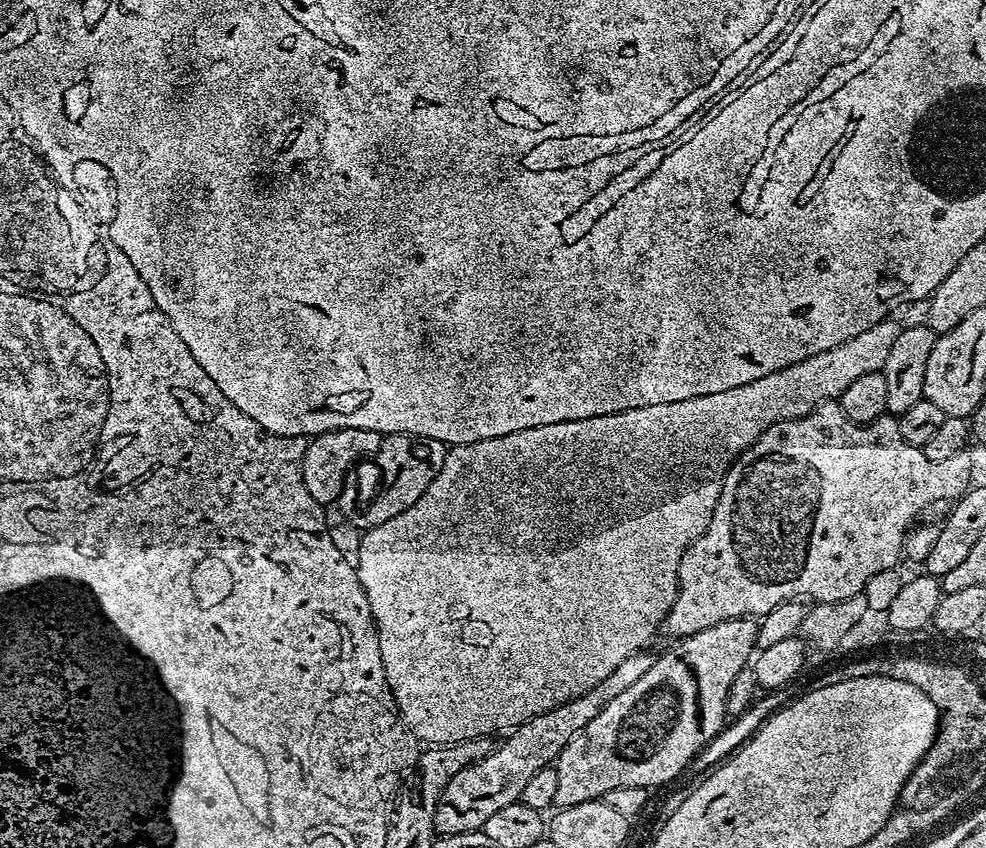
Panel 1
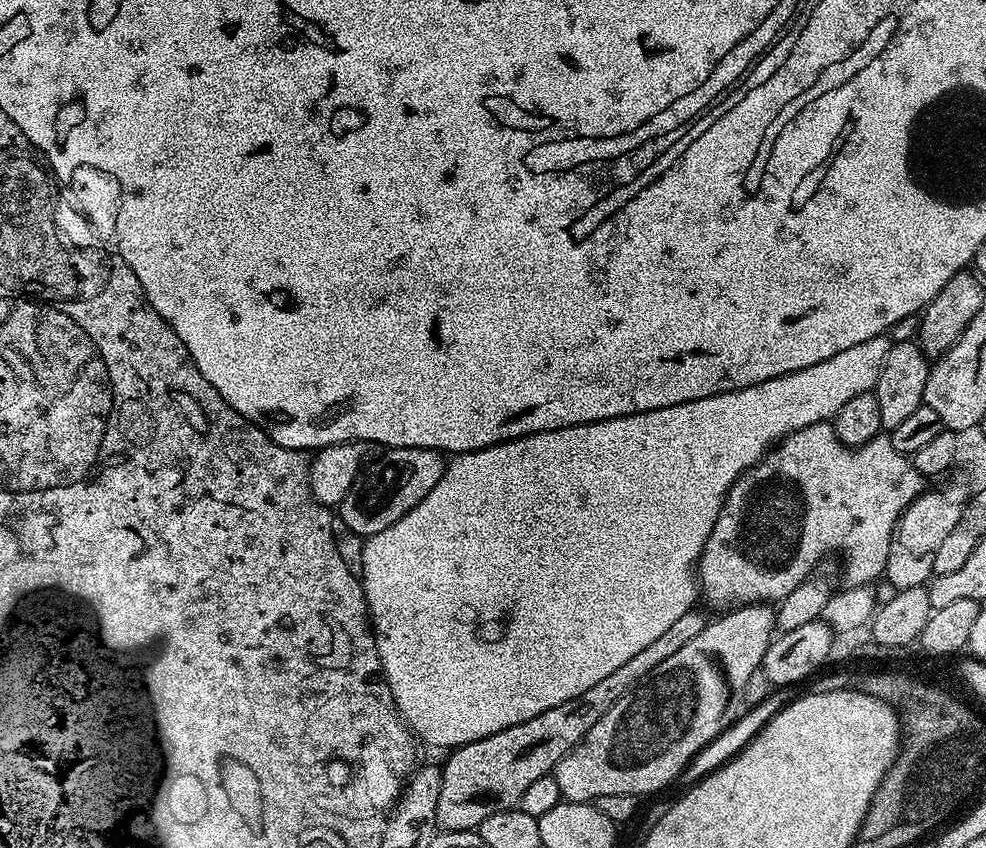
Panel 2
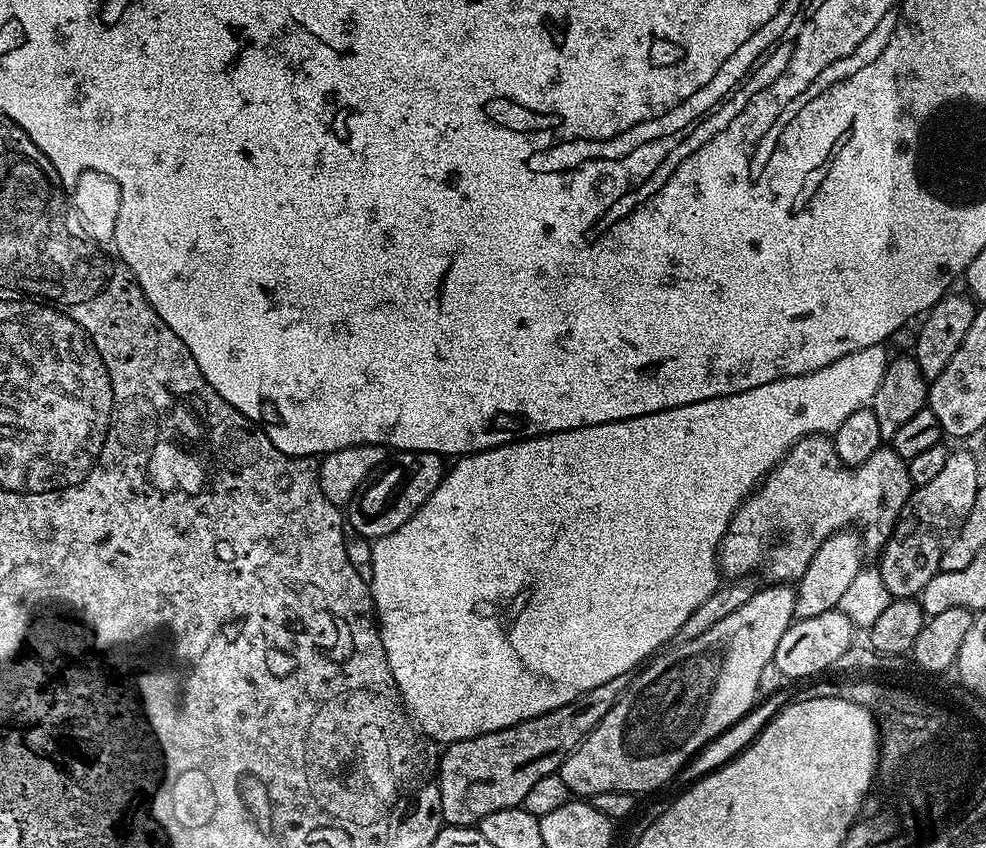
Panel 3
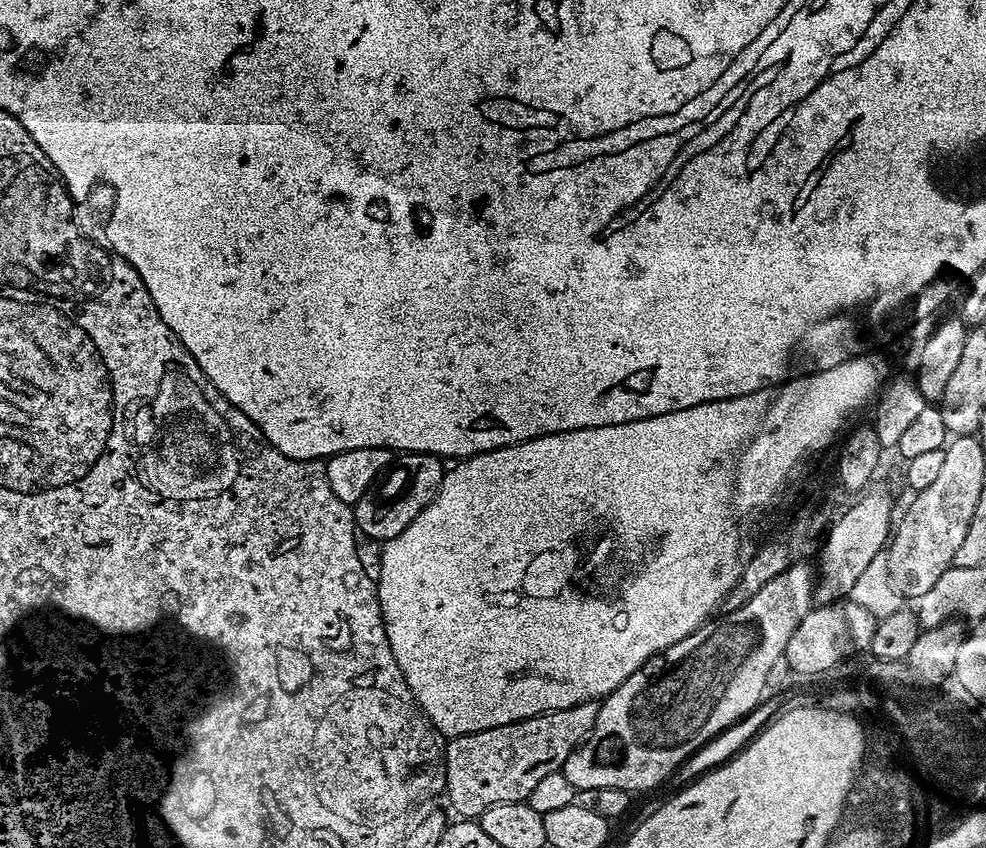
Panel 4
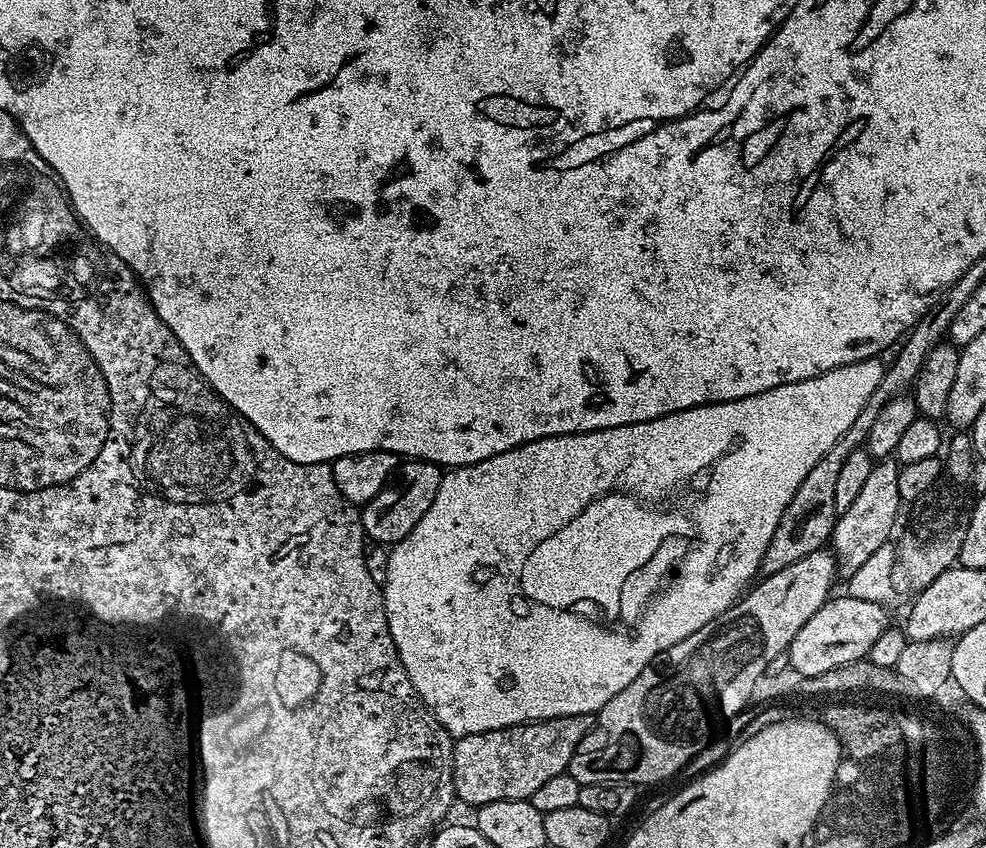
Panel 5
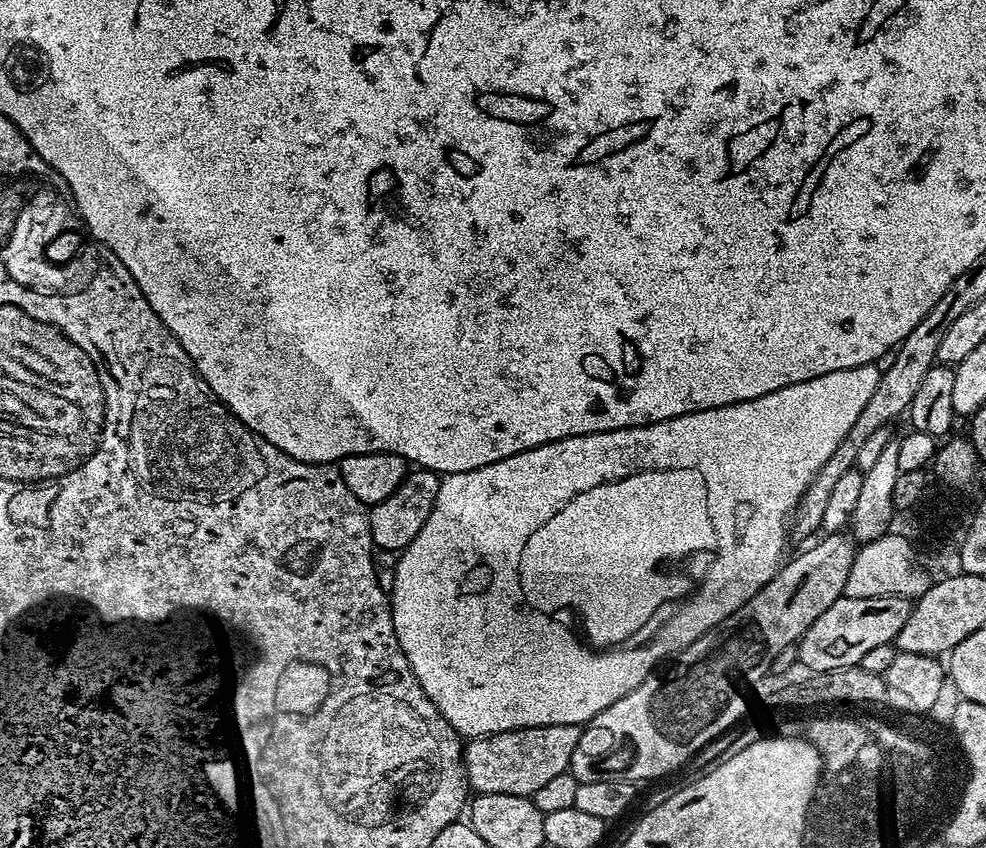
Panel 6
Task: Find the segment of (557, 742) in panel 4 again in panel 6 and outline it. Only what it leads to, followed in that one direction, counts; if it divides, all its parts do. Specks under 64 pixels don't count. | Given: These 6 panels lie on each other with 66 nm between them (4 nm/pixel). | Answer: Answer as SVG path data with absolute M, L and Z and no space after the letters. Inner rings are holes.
M579 724L524 727L472 738L463 749L466 783L476 794L514 794L532 797L557 774L569 771L583 727Z

